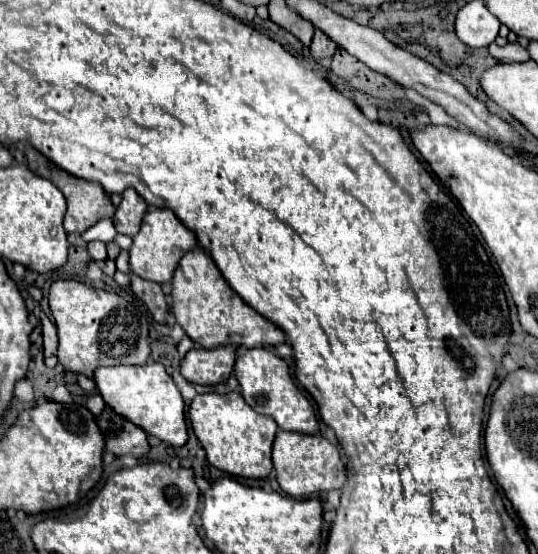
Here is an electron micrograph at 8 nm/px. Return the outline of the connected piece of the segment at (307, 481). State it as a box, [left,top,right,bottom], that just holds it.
[272,430,346,498]

